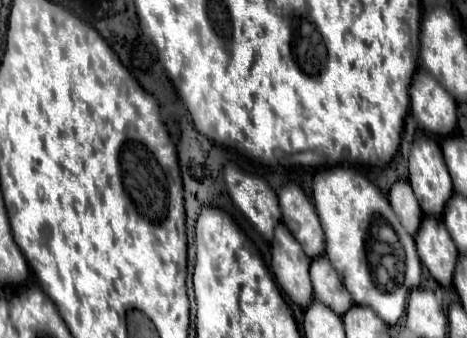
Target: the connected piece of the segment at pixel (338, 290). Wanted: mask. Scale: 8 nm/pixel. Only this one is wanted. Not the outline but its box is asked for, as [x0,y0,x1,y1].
[311,255,351,315]

